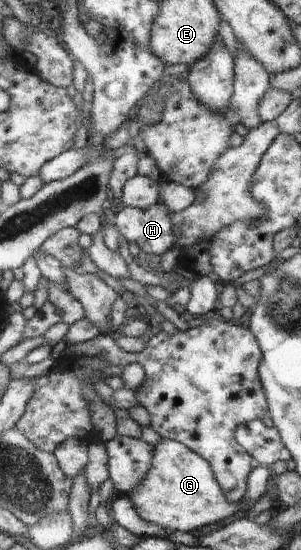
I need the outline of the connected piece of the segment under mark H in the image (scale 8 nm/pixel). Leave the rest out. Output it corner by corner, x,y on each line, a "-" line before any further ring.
163,202
149,209
124,206
116,213
115,226
128,241
147,255
163,255
176,243
172,211

